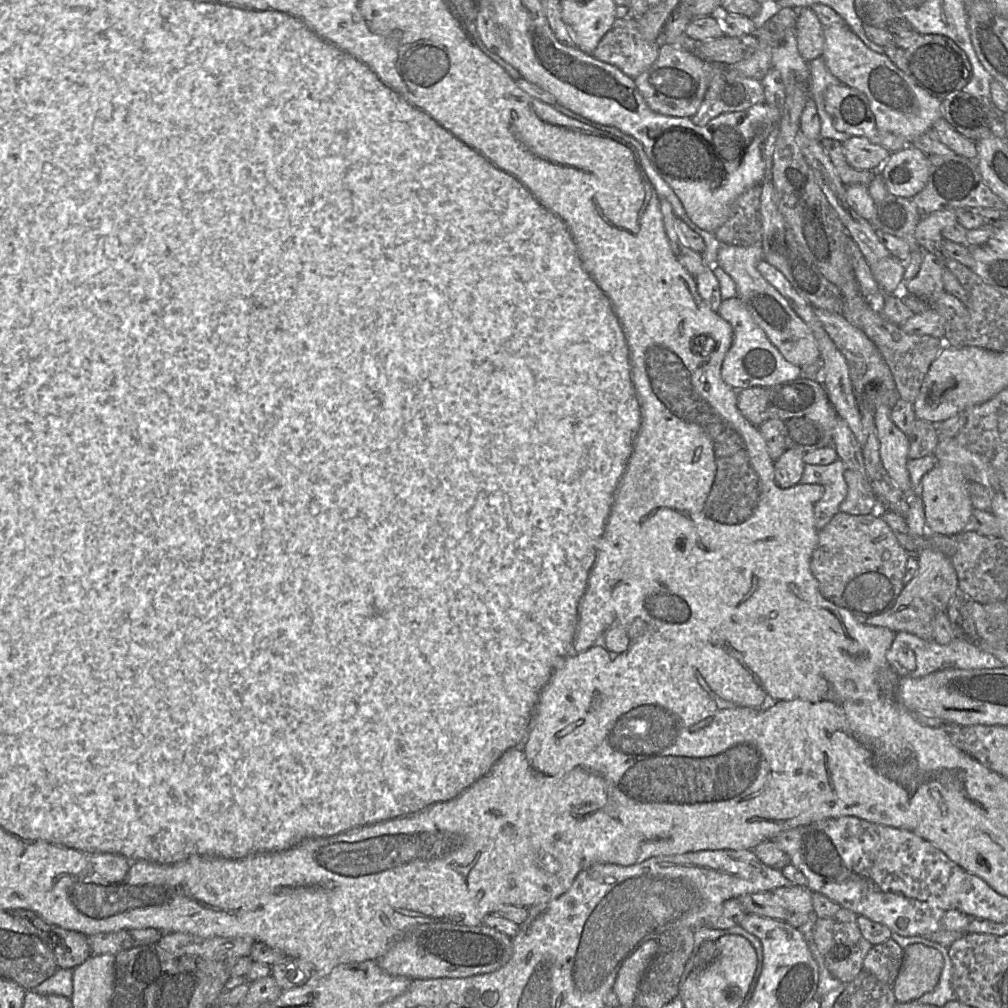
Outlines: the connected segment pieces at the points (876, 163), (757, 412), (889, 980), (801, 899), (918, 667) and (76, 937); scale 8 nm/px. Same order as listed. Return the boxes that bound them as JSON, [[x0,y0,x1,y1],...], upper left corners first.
[[842,136,891,171],[737,387,769,427],[863,938,903,985],[772,886,813,928],[887,632,1005,678],[6,909,92,969]]

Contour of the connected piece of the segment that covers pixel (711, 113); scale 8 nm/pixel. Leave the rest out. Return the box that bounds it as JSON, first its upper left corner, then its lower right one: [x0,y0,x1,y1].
[691,66,765,126]

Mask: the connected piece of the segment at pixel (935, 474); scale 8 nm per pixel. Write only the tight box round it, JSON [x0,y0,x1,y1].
[921,463,973,535]

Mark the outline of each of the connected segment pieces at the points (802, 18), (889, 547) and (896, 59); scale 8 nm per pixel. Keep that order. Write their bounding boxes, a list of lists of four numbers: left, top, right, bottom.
[[796,8,824,63],[810,511,910,619],[884,34,972,100]]

